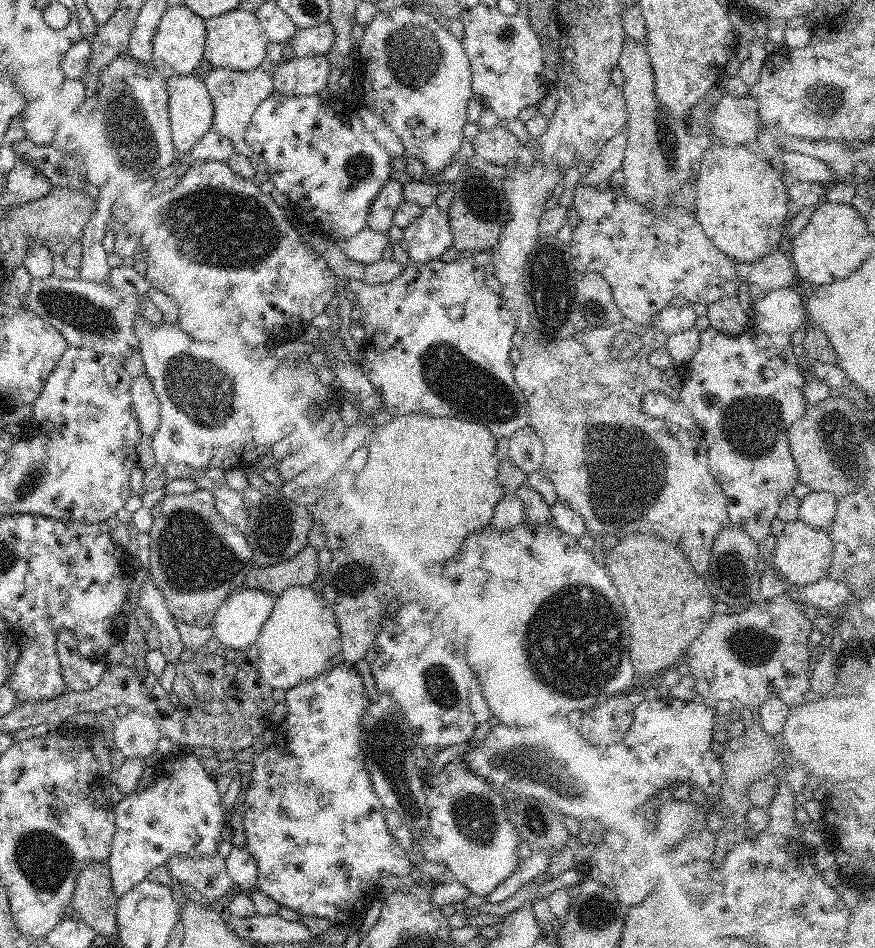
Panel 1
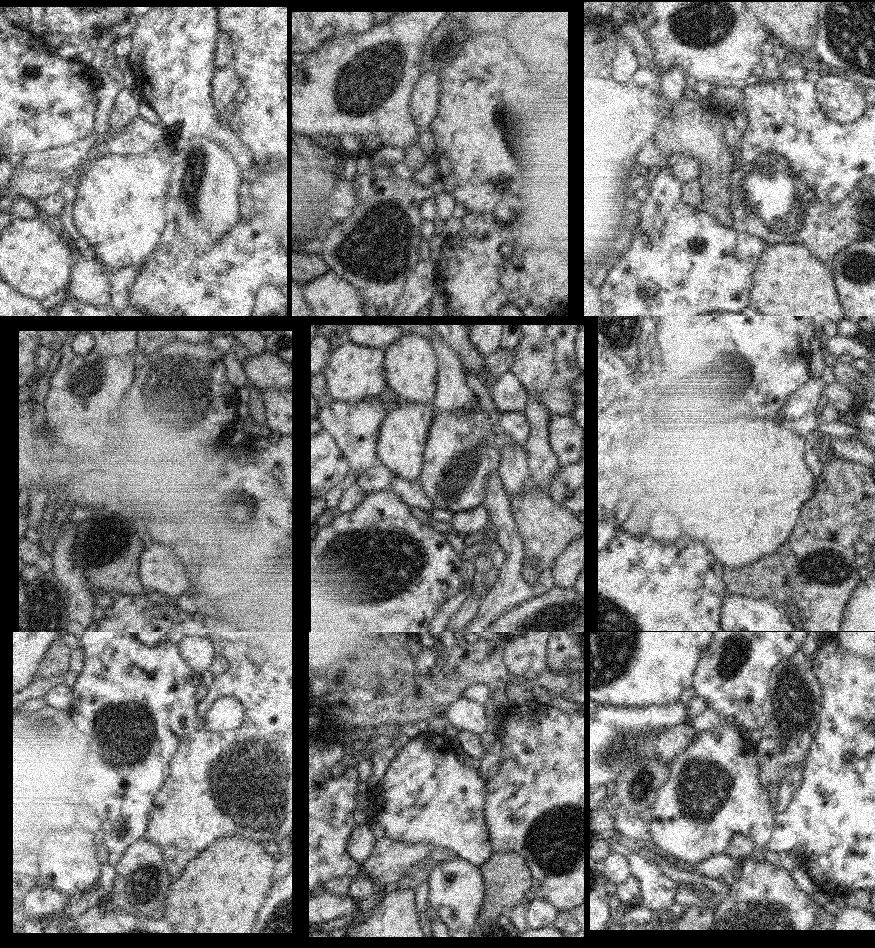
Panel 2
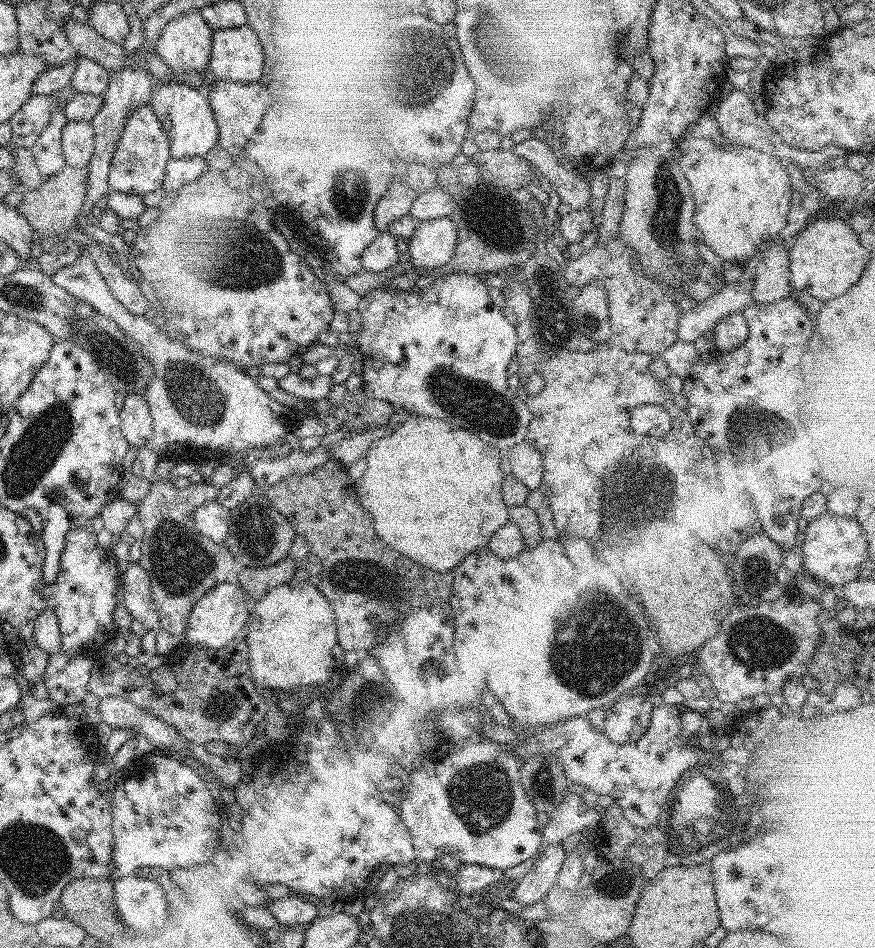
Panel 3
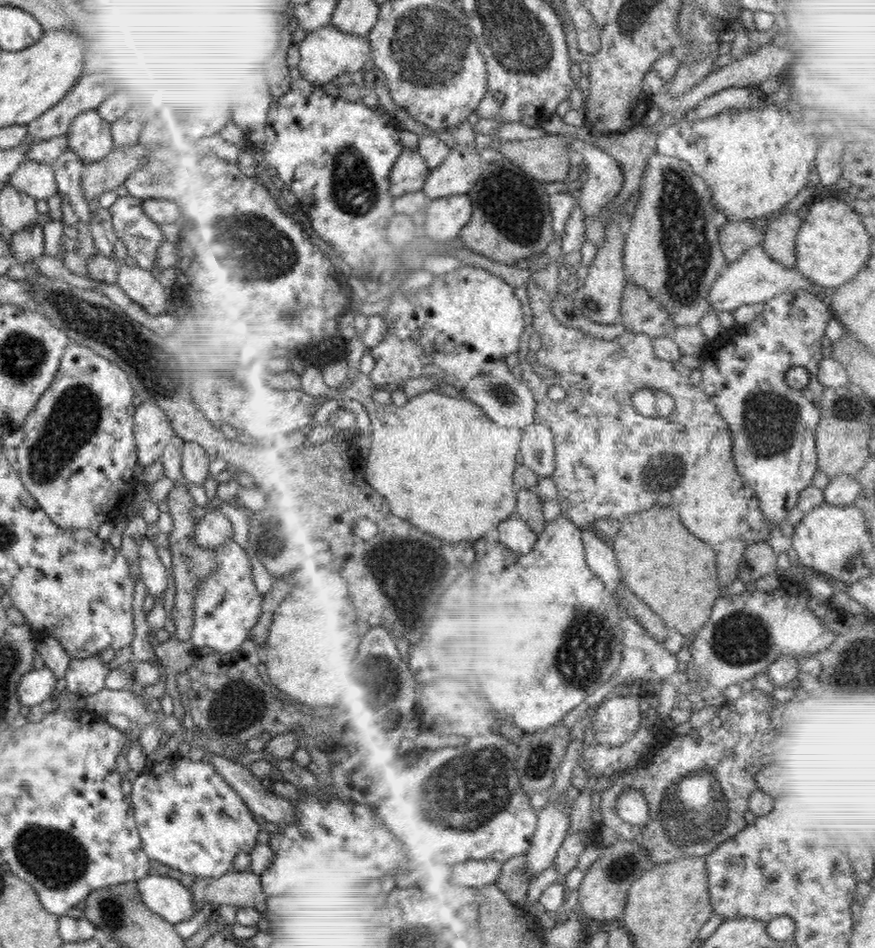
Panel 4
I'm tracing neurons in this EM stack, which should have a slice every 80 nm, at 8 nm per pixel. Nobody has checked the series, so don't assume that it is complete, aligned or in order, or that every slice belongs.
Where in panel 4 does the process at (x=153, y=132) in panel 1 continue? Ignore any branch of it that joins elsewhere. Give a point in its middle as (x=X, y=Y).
(x=162, y=176)

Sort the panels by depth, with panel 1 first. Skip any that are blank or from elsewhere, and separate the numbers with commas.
1, 2, 3, 4

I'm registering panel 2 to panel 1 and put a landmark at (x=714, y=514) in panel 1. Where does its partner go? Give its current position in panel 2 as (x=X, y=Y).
(x=166, y=824)

